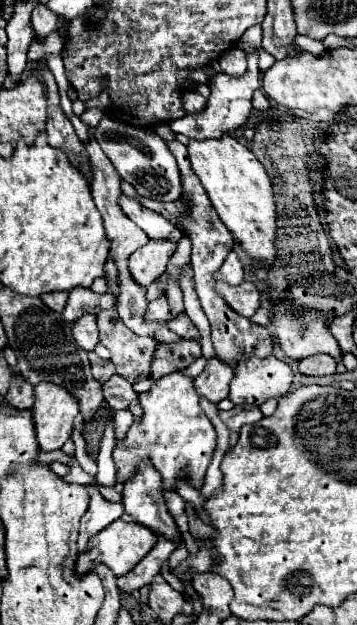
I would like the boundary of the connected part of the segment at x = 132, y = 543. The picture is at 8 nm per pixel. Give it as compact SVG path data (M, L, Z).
M117 519L111 525L107 525L101 533L97 533L95 537L89 539L87 553L81 553L77 559L77 571L87 573L87 571L91 571L93 563L107 563L115 575L129 573L153 549L155 543L157 543L157 535L151 533L151 529L147 529L139 523L127 523L127 521Z

